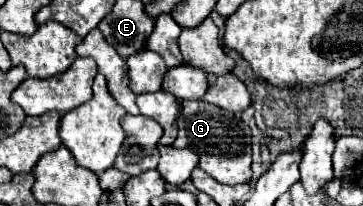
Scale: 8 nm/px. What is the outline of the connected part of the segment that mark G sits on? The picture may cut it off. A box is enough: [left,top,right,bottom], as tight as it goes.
[174,100,252,186]

